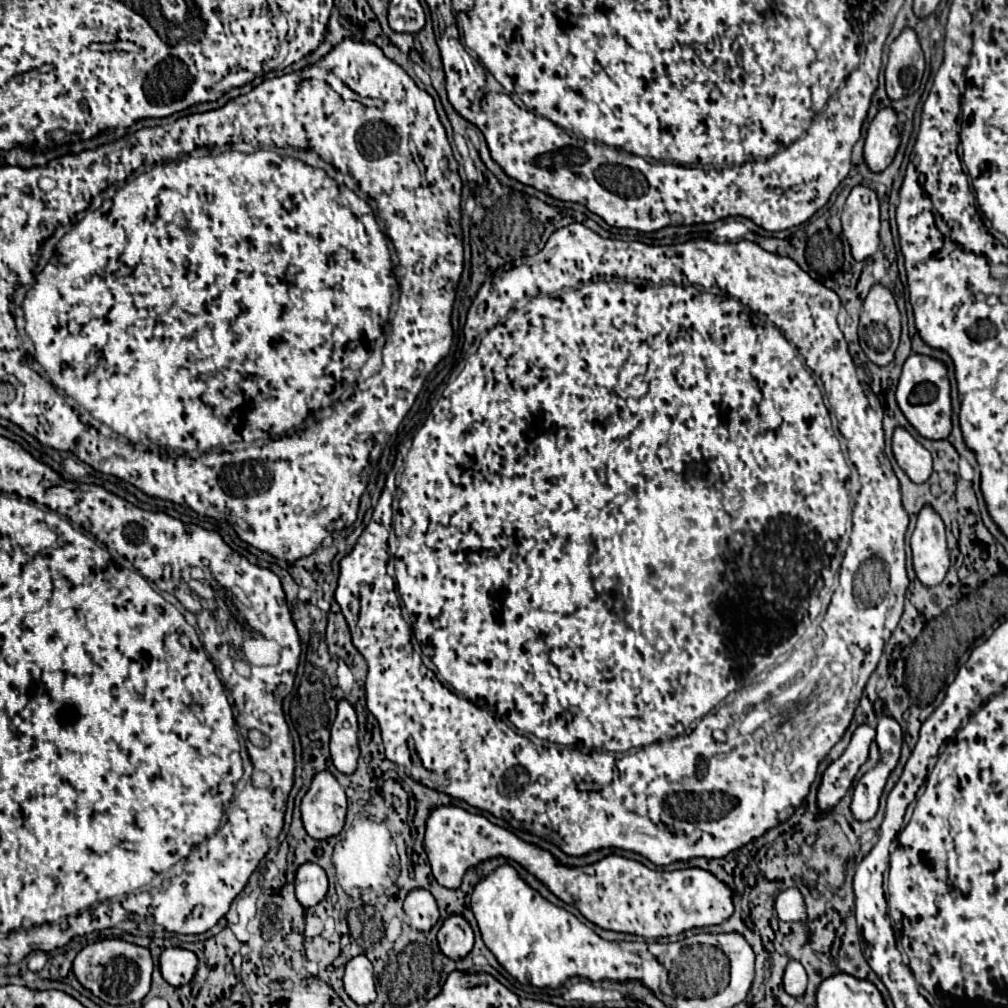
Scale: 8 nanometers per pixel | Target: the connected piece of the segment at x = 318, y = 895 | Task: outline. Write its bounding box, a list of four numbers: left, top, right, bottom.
[295,863,327,907]

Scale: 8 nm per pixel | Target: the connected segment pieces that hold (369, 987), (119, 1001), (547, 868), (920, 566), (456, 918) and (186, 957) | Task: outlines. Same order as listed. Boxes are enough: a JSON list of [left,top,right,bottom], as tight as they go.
[[343,955,377,1005],[73,939,153,1005],[425,805,733,939],[911,505,949,587],[437,915,473,959],[159,947,197,987]]

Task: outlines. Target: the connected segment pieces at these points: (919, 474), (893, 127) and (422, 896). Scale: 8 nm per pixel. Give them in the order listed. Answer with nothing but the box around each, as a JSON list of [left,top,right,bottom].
[[893,427,933,483],[865,107,901,173],[403,889,439,931]]

